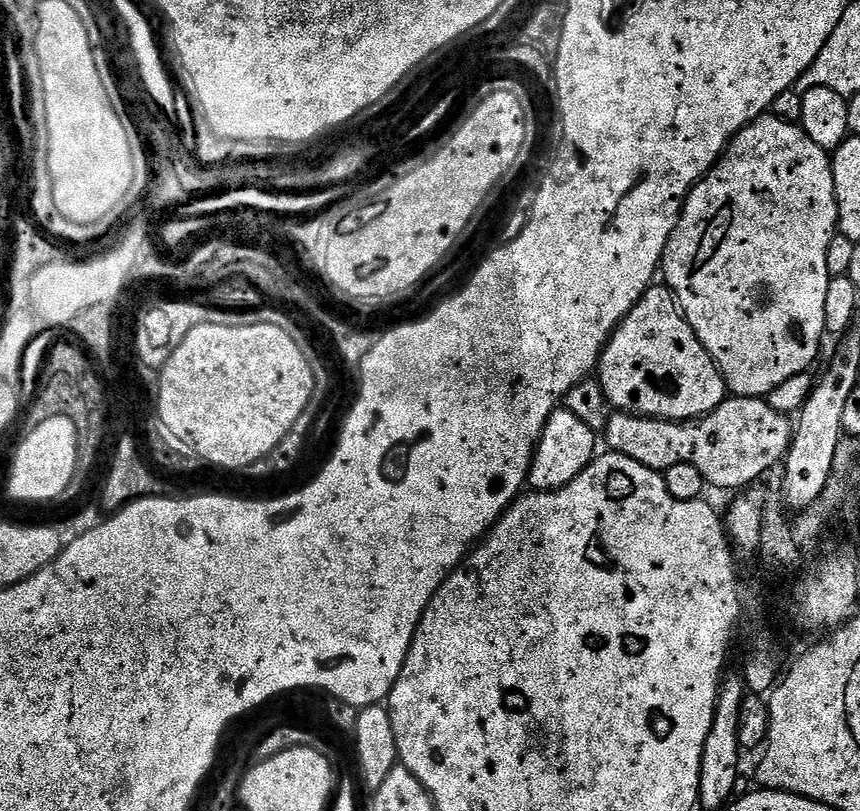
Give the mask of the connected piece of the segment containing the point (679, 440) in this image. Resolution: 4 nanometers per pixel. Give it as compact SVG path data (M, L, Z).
M732 396L725 398L724 401L708 416L700 416L697 420L659 420L653 416L634 416L630 412L622 412L619 410L613 411L608 417L608 424L604 427L602 433L602 440L608 443L607 447L614 452L620 452L624 456L634 458L634 462L642 462L642 466L646 466L650 470L658 473L664 473L670 470L670 466L678 466L678 462L690 462L690 466L696 467L702 474L704 483L713 483L721 490L728 490L728 488L736 488L735 490L744 490L749 486L760 482L760 479L771 470L772 467L779 465L784 457L788 455L788 448L792 444L792 434L794 431L794 424L789 417L783 416L778 410L774 410L774 406L770 406L767 399L758 396Z

